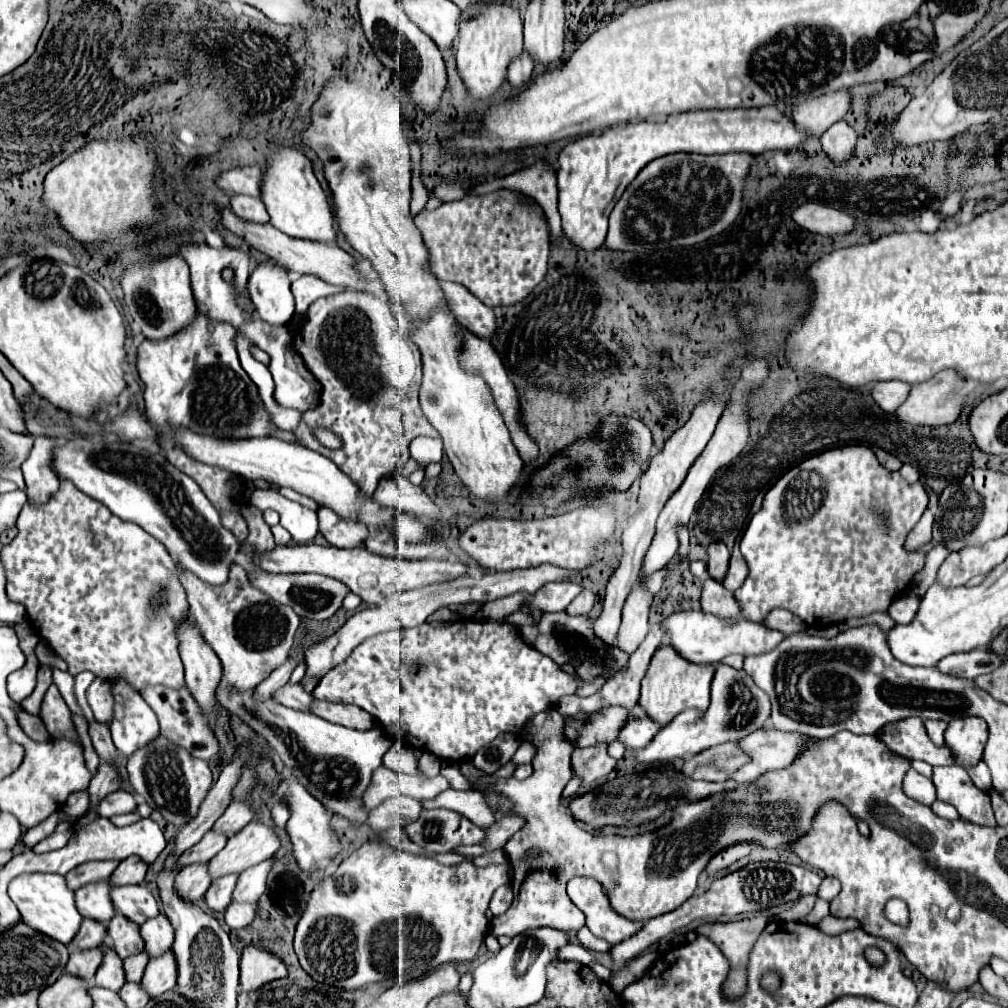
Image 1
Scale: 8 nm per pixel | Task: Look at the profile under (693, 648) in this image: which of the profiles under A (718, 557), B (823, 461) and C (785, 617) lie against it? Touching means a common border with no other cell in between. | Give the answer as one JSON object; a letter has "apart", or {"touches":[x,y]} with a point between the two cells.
{"A":"apart","B":{"touches":[750,619]},"C":{"touches":[773,629]}}

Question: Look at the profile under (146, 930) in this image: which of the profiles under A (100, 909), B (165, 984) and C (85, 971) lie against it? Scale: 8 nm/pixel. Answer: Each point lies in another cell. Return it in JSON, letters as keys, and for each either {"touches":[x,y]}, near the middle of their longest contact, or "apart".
{"A":"apart","B":{"touches":[159,956]},"C":"apart"}

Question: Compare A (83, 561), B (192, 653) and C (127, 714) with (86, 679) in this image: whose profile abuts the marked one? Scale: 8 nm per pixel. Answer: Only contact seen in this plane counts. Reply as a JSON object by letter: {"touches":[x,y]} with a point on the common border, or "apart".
{"A":{"touches":[84,671]},"B":"apart","C":"apart"}

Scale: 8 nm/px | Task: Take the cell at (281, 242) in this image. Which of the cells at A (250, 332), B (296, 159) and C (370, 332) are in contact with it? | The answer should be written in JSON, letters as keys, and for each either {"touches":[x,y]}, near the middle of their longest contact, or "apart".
{"A":"apart","B":{"touches":[299,237]},"C":{"touches":[362,290]}}

